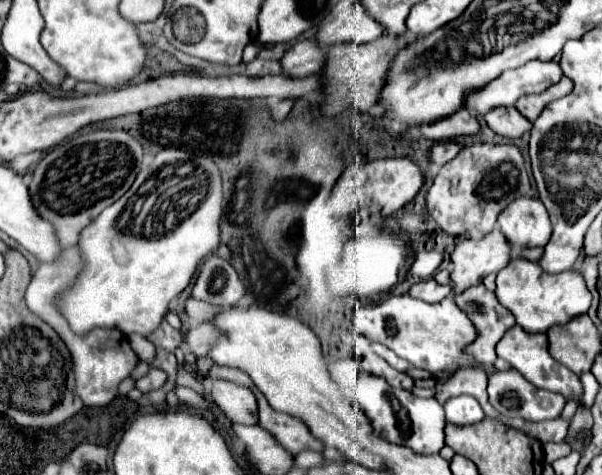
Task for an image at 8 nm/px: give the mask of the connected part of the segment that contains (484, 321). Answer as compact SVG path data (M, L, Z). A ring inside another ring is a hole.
M482 283L454 295L454 301L468 315L478 331L478 337L464 349L464 353L472 355L478 365L494 363L494 347L502 339L502 335L510 327L514 327L514 317L510 317L510 311L500 305L496 295L488 291Z

